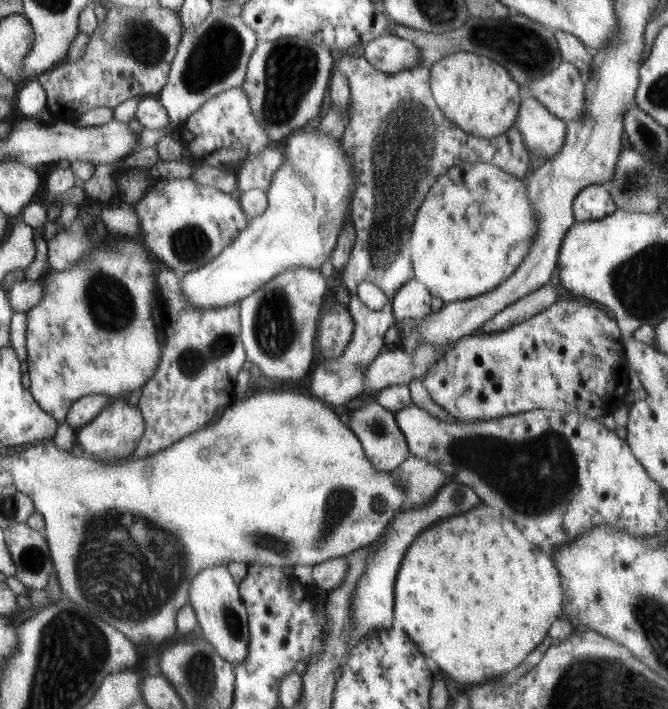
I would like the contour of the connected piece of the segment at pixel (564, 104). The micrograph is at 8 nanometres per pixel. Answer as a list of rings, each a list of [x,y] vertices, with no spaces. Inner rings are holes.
[[[562,61],[554,72],[528,82],[526,90],[564,123],[584,116],[586,83],[570,62]]]

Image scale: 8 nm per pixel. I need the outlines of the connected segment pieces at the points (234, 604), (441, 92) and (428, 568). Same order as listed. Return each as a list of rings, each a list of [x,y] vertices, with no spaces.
[[[214,566],[200,572],[191,581],[188,603],[196,614],[201,635],[211,642],[216,652],[234,665],[243,664],[250,651],[250,616],[241,589],[227,566]]]
[[[456,52],[438,60],[430,70],[431,92],[436,104],[463,132],[480,136],[480,139],[494,139],[518,122],[522,107],[520,88],[502,64],[486,56]]]
[[[482,502],[478,507],[470,512],[464,512],[458,516],[452,516],[450,519],[440,520],[434,527],[428,528],[412,543],[407,552],[403,566],[399,570],[398,579],[395,582],[395,627],[399,627],[411,638],[412,641],[422,650],[424,656],[428,656],[442,674],[446,674],[454,682],[462,686],[482,685],[494,680],[501,680],[504,675],[515,671],[517,667],[526,659],[526,656],[542,643],[546,634],[550,634],[553,627],[552,620],[556,620],[558,610],[562,606],[566,590],[562,590],[563,582],[560,582],[560,576],[552,558],[536,545],[534,541],[526,538],[522,530],[510,521],[503,514],[500,514],[498,522],[498,512],[491,507],[483,505]]]

